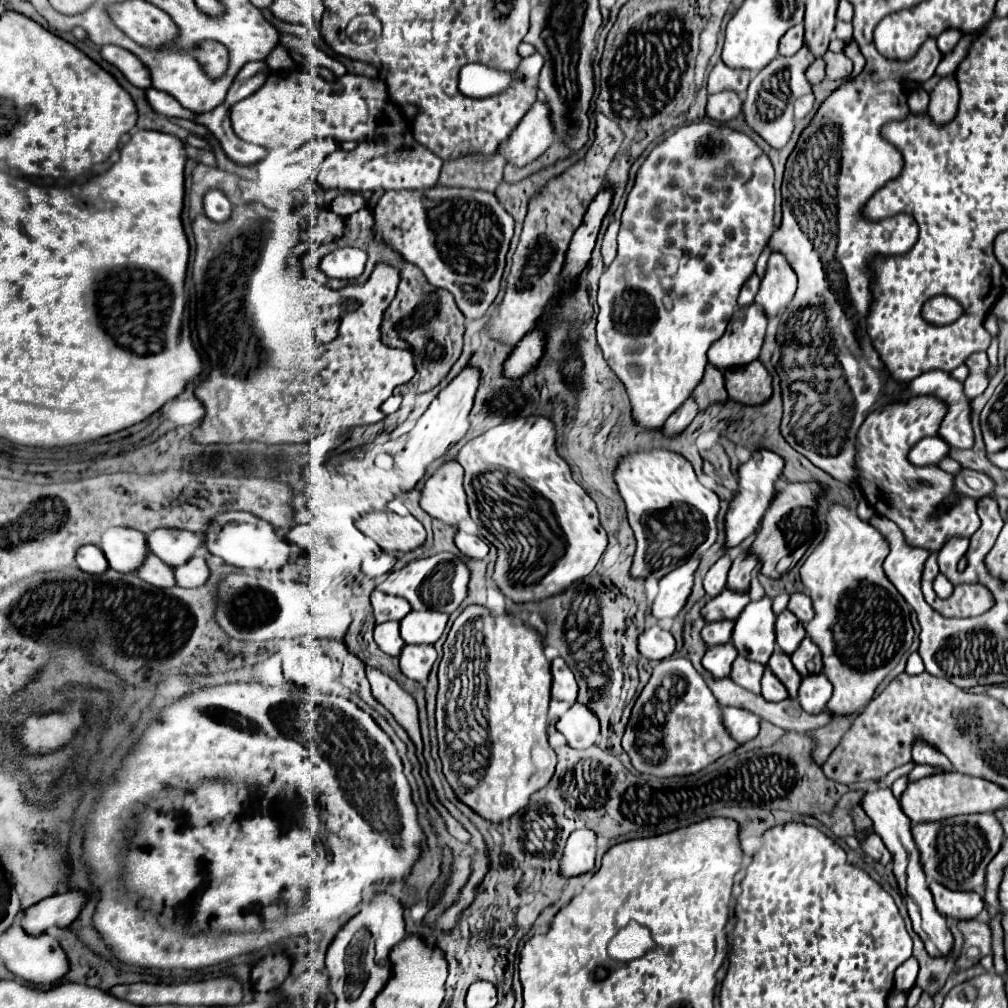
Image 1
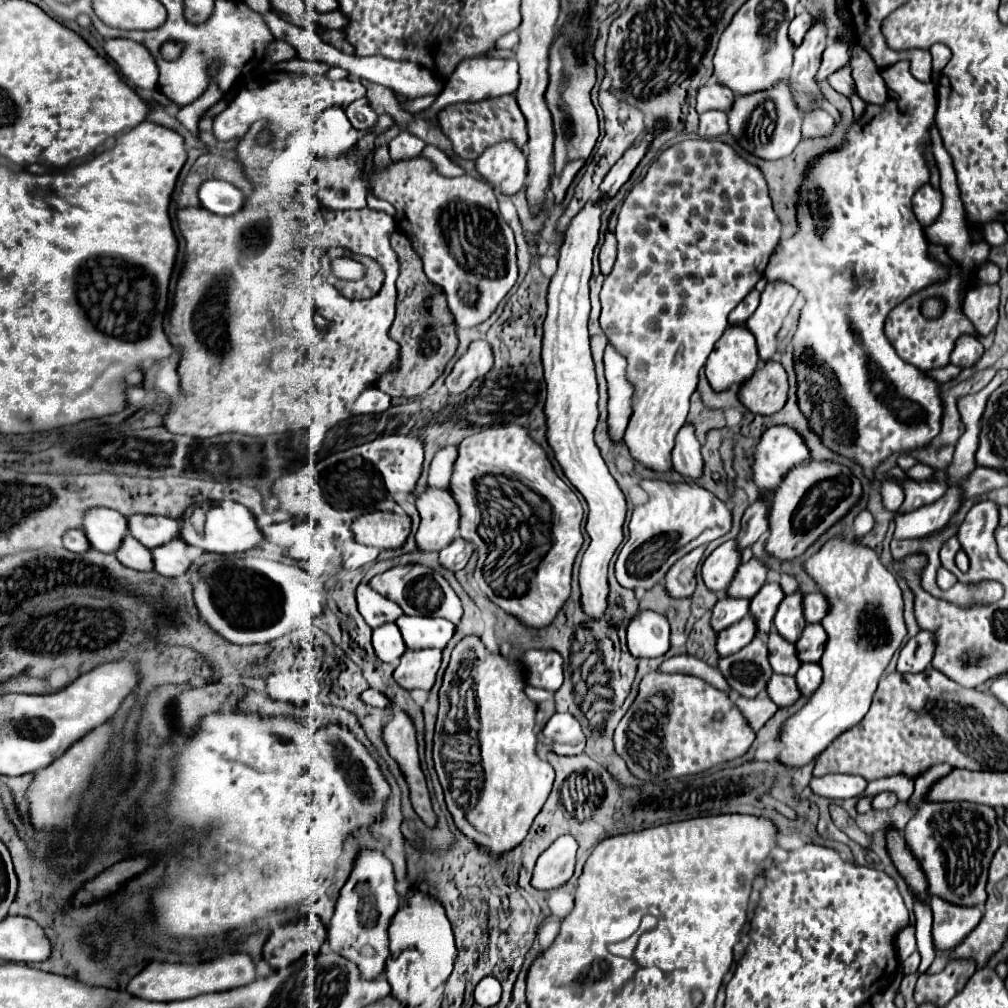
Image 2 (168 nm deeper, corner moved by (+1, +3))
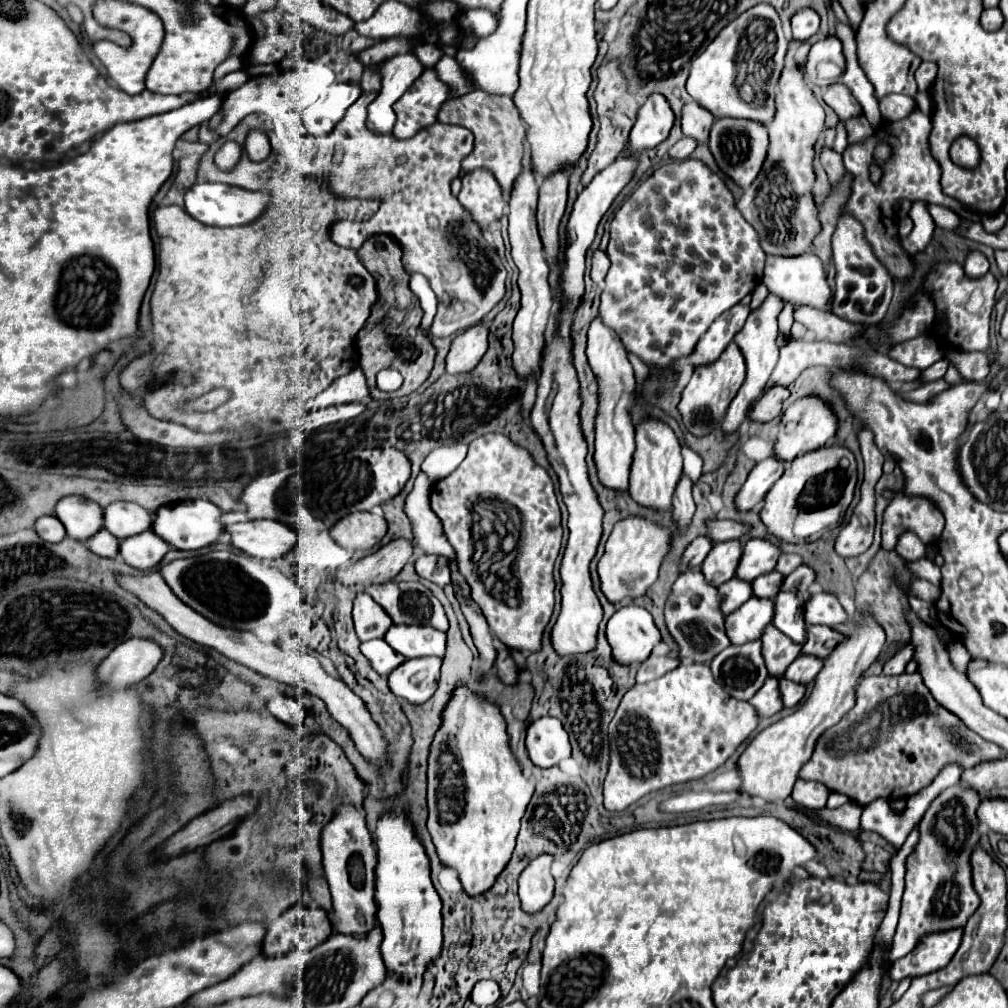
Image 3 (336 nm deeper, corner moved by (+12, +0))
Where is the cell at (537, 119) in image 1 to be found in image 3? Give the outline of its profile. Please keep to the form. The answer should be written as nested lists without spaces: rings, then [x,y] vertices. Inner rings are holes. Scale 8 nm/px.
[[[483,168],[463,176],[463,188],[457,200],[471,214],[481,232],[501,220],[507,204],[501,194],[501,186],[491,176],[491,172]]]

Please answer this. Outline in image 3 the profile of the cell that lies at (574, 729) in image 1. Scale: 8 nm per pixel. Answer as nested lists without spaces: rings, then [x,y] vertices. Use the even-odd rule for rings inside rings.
[[[545,716],[527,728],[527,752],[535,766],[551,768],[559,760],[571,756],[569,736],[557,718]]]

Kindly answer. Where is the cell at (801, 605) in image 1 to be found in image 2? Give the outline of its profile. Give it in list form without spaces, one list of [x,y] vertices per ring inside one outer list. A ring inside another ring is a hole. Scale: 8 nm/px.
[[[806,593],[802,597],[802,607],[808,623],[820,623],[828,613],[828,603],[824,601],[822,593]]]

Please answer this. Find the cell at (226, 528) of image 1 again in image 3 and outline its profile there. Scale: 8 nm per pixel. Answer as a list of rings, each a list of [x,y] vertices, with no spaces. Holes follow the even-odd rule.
[[[187,500],[171,506],[161,506],[155,512],[155,520],[151,524],[151,530],[163,538],[167,544],[179,550],[197,550],[203,546],[209,546],[217,540],[217,536],[223,530],[223,524],[219,522],[221,510],[211,504],[209,500]]]

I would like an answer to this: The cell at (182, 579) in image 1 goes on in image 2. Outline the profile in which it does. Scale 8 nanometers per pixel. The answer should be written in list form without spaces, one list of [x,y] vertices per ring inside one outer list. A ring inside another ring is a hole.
[[[174,539],[162,547],[152,549],[154,569],[164,577],[180,577],[192,565],[192,559],[186,555],[186,541]]]

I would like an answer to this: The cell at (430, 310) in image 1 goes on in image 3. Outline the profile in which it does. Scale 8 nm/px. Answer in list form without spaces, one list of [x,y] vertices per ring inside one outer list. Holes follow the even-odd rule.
[[[373,236],[369,238],[361,248],[359,248],[359,260],[361,264],[371,272],[371,276],[377,282],[377,292],[379,298],[371,308],[371,316],[357,334],[357,354],[359,354],[359,364],[365,372],[367,384],[371,388],[371,398],[373,400],[389,400],[389,398],[399,398],[415,392],[429,376],[435,360],[435,348],[429,340],[429,336],[423,336],[419,330],[423,310],[419,306],[417,296],[409,290],[409,274],[405,272],[401,264],[401,246],[393,236]],[[383,368],[395,368],[401,372],[405,378],[403,386],[395,392],[381,392],[375,386],[375,376]]]

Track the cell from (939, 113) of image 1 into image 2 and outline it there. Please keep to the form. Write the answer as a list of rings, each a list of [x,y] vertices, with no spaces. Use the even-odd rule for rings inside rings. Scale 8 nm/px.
[[[932,123],[930,139],[932,139],[932,153],[934,153],[934,159],[938,163],[938,169],[940,169],[940,187],[942,187],[942,193],[944,193],[944,209],[942,209],[940,217],[936,219],[936,223],[932,223],[926,229],[926,237],[932,243],[944,245],[952,253],[952,257],[956,257],[956,261],[962,263],[964,267],[968,267],[968,273],[972,273],[978,265],[988,261],[990,245],[988,243],[974,243],[968,235],[968,227],[966,227],[966,221],[964,221],[964,207],[962,207],[962,201],[958,197],[958,185],[956,185],[954,167],[952,167],[952,157],[948,155],[948,151],[942,145],[942,137],[940,137],[940,131],[938,131],[936,123]]]

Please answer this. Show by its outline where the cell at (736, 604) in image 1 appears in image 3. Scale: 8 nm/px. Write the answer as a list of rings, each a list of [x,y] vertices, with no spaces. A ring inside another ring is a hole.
[[[749,538],[737,568],[737,578],[753,582],[757,576],[771,572],[779,556],[781,556],[781,550],[773,542],[763,538]]]

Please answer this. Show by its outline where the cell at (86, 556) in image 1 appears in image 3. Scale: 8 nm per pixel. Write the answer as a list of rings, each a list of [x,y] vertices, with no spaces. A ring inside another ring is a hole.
[[[41,516],[41,518],[37,518],[35,530],[45,542],[59,542],[59,540],[65,538],[65,528],[55,516]]]

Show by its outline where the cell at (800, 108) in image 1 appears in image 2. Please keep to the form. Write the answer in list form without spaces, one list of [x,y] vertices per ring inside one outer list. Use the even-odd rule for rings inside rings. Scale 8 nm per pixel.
[[[812,109],[812,113],[804,115],[802,121],[802,135],[804,137],[818,137],[830,133],[834,127],[834,119],[824,109]]]

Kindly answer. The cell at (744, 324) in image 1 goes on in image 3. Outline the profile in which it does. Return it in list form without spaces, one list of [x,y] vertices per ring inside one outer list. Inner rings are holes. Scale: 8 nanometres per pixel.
[[[731,342],[725,348],[725,352],[719,356],[719,360],[715,360],[709,366],[699,366],[693,372],[689,384],[685,386],[681,402],[677,406],[677,410],[681,414],[681,420],[683,420],[683,428],[687,432],[691,432],[693,436],[711,434],[723,422],[727,406],[735,398],[735,394],[741,388],[743,380],[745,380],[745,360],[743,360],[741,350],[737,348],[737,344]]]

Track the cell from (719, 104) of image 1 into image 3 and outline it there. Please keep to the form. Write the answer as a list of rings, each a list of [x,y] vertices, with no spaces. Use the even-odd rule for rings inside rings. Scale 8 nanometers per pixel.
[[[681,138],[671,150],[669,150],[669,158],[673,160],[685,160],[691,156],[691,152],[697,148],[697,142],[693,138]]]

